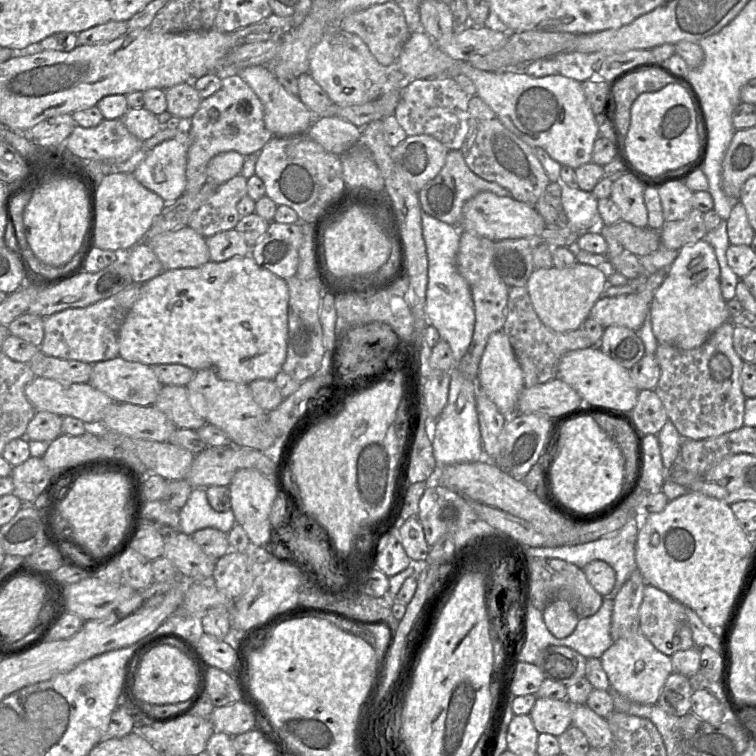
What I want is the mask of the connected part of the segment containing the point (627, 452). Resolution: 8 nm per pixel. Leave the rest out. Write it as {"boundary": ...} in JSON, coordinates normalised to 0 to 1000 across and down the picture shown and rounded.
{"boundary":[[[788,549],[786,556],[799,567],[819,590],[827,615],[833,619],[833,627],[840,618],[840,578],[833,565],[823,556],[811,554],[800,549]]]}

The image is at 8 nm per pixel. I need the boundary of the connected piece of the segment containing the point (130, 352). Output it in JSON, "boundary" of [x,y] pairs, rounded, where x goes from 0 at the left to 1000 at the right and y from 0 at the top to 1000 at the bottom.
{"boundary":[[[332,337],[310,339],[294,347],[278,344],[257,354],[217,356],[212,362],[187,377],[184,393],[177,399],[157,438],[157,472],[171,479],[183,479],[197,484],[239,481],[258,491],[280,489],[294,503],[325,509],[341,501],[362,503],[366,495],[373,491],[380,472],[381,402],[382,382],[380,372],[344,353]]]}

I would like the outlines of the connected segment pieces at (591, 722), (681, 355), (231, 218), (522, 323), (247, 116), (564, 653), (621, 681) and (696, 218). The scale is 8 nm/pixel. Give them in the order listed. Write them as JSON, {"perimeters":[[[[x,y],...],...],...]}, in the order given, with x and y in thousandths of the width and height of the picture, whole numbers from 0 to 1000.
{"perimeters":[[[[775,931],[757,934],[757,959],[774,971],[782,989],[799,989],[810,981],[810,968],[802,951]]],[[[960,425],[927,458],[914,463],[885,455],[869,458],[873,500],[865,517],[902,581],[935,581],[984,563],[987,526],[979,501],[983,476],[970,459],[970,437],[971,429]]],[[[316,230],[290,245],[284,255],[254,284],[249,298],[271,315],[311,303],[319,288],[313,270],[327,258],[327,238]]],[[[696,378],[673,380],[669,422],[664,438],[669,442],[692,492],[693,512],[705,512],[737,499],[741,475],[751,466],[784,458],[770,431],[750,439],[734,439],[721,431],[709,415]]],[[[312,97],[294,99],[294,114],[282,126],[267,131],[258,151],[245,161],[251,177],[247,201],[243,255],[259,255],[275,239],[274,218],[290,202],[312,200],[327,206],[343,202],[361,181],[349,163],[348,138],[335,118]]],[[[725,854],[717,860],[712,880],[709,881],[714,884],[721,897],[751,909],[774,896],[775,877],[776,870],[755,857],[747,854]]],[[[849,837],[812,848],[794,874],[808,909],[833,927],[851,933],[869,930],[882,897],[892,888],[888,869],[870,861]]],[[[915,275],[913,282],[902,291],[881,294],[873,308],[874,327],[885,331],[899,331],[901,328],[927,317],[937,308],[931,282]]]]}

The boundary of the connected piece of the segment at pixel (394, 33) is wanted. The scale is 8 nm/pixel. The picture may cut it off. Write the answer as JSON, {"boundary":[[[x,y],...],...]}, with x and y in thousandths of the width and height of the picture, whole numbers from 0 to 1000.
{"boundary":[[[522,1],[493,7],[485,12],[460,19],[452,26],[450,37],[475,48],[499,81],[511,89],[521,87],[533,58],[542,46],[534,16]]]}

